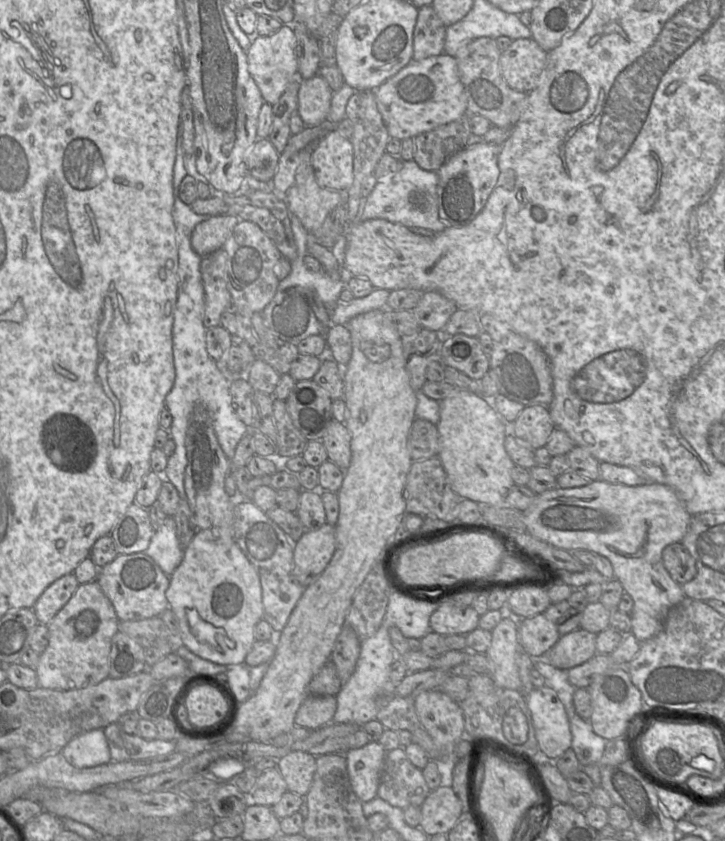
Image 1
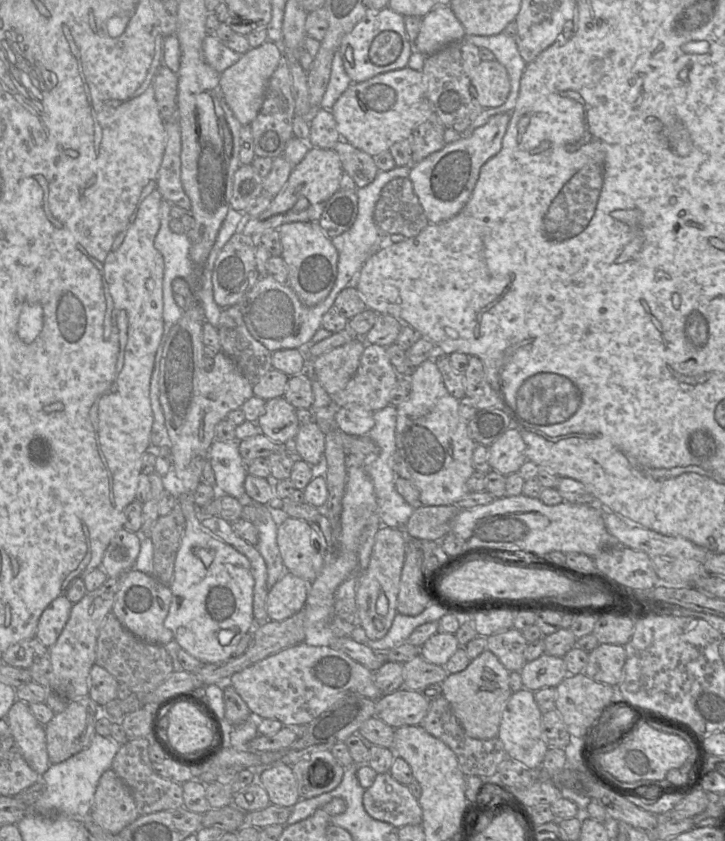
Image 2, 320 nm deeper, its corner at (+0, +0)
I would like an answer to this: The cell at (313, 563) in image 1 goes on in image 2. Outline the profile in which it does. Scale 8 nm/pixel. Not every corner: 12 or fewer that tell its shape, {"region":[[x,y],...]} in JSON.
{"region":[[285,572],[269,590],[269,620],[302,610],[311,583]]}

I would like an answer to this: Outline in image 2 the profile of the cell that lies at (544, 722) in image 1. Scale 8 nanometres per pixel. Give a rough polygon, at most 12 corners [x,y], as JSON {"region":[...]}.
{"region":[[534,692],[512,693],[498,738],[512,759],[539,769],[549,746]]}

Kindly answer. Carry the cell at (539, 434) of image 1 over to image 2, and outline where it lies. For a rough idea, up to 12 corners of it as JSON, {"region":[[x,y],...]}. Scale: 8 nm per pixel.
{"region":[[510,427],[488,447],[489,465],[505,477],[526,460],[526,445]]}

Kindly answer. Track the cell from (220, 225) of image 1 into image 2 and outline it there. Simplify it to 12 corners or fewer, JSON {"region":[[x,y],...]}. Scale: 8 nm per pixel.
{"region":[[310,147],[282,190],[239,232],[318,222],[340,189],[334,149]]}

